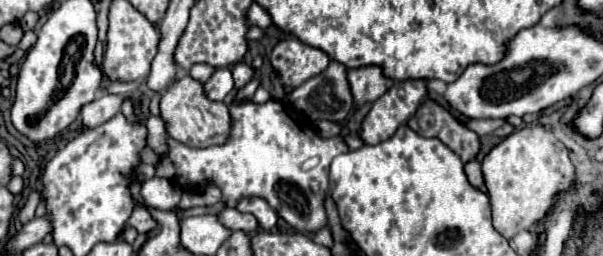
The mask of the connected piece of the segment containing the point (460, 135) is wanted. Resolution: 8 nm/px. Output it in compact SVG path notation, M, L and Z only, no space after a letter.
M433 100L421 104L407 126L425 138L443 140L443 144L447 144L463 162L473 160L479 152L479 136L459 124L445 108Z

